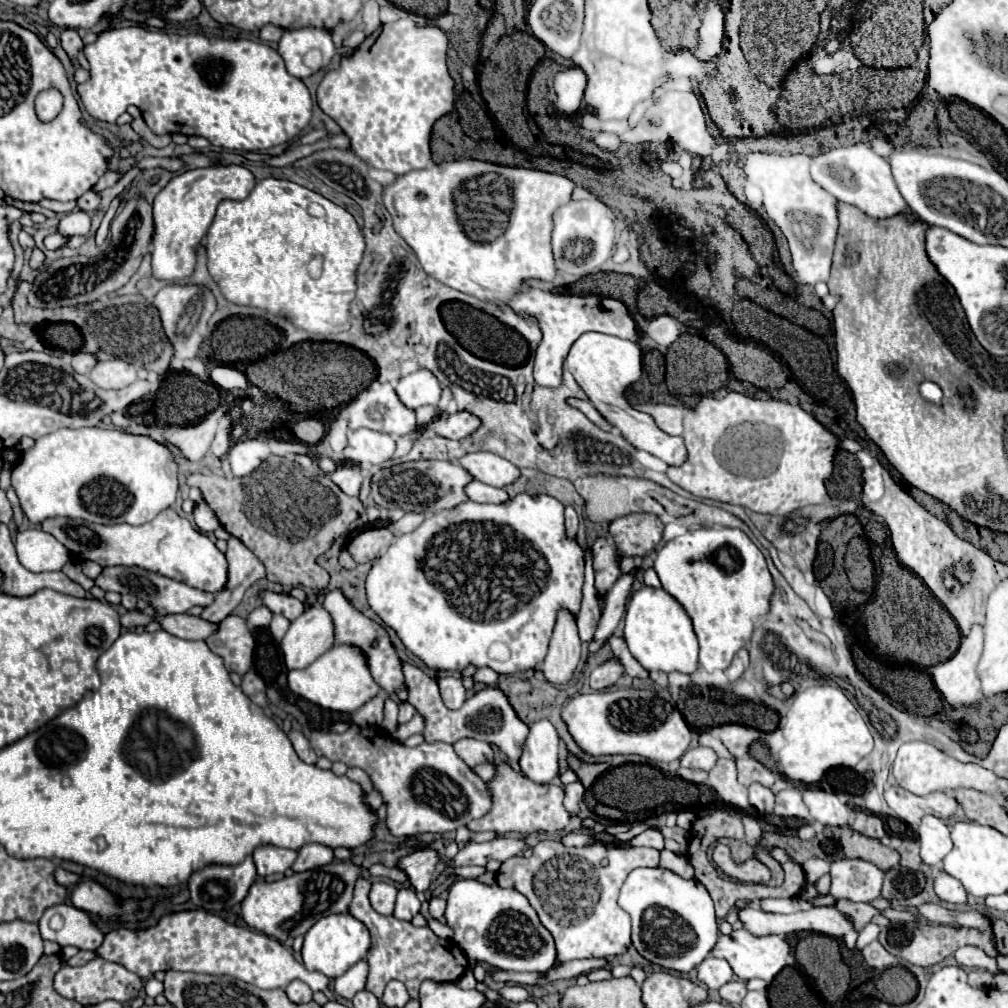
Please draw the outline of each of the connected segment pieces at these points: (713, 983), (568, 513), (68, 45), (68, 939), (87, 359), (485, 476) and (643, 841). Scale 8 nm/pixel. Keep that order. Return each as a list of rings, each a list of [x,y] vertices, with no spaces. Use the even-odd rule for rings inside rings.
[[[711,954],[699,964],[697,972],[699,972],[699,980],[705,986],[709,986],[711,990],[719,990],[723,984],[733,980],[731,966],[725,960],[719,960],[719,958],[711,956]]]
[[[567,506],[567,508],[565,508],[565,534],[567,534],[567,538],[575,538],[575,534],[577,534],[577,524],[579,524],[577,512],[575,512],[571,506]]]
[[[71,28],[61,32],[61,44],[63,44],[63,48],[65,48],[65,52],[69,54],[71,60],[75,60],[77,52],[83,48],[83,42],[81,42],[77,30],[71,30]]]
[[[57,904],[47,908],[39,920],[43,940],[59,942],[59,946],[77,946],[81,950],[97,950],[103,944],[103,932],[91,922],[87,912],[71,908],[71,904]],[[59,914],[63,918],[63,928],[53,930],[49,926],[51,916]]]
[[[77,352],[77,354],[73,356],[73,362],[71,362],[73,370],[79,372],[79,374],[87,374],[95,364],[97,364],[95,356],[91,356],[91,354],[87,354],[87,352]]]
[[[493,452],[467,454],[459,460],[459,464],[463,464],[463,468],[467,468],[467,472],[475,476],[475,480],[497,488],[505,488],[521,478],[521,470],[513,462]]]
[[[652,828],[642,832],[639,836],[635,836],[631,840],[631,844],[652,847],[661,851],[664,848],[664,837],[657,829]]]

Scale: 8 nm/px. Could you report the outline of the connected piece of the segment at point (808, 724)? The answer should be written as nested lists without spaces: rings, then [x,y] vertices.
[[[813,686],[797,694],[781,726],[785,748],[777,754],[779,772],[797,782],[813,784],[835,766],[853,768],[873,750],[873,738],[861,712],[837,686]]]

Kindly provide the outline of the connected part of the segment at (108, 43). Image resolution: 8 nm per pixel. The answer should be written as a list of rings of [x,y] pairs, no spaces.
[[[133,24],[130,26],[121,26],[121,28],[115,28],[111,32],[103,32],[97,42],[85,46],[85,56],[91,64],[89,68],[89,80],[79,84],[77,86],[77,94],[85,106],[85,110],[95,118],[95,120],[101,120],[101,122],[109,122],[113,124],[123,112],[127,112],[127,108],[133,102],[133,96],[135,96],[135,80],[139,80],[139,96],[141,100],[145,100],[147,104],[143,104],[139,110],[143,114],[143,120],[149,122],[149,128],[153,134],[185,134],[185,136],[203,136],[207,138],[213,146],[217,148],[225,148],[225,150],[237,150],[237,152],[257,152],[257,150],[267,150],[271,146],[277,146],[277,144],[285,144],[285,142],[291,142],[295,136],[301,134],[301,130],[309,124],[311,116],[313,116],[313,100],[311,100],[311,94],[307,90],[307,86],[291,76],[287,70],[285,70],[285,62],[281,58],[281,54],[277,50],[273,50],[271,46],[267,44],[261,44],[261,42],[253,42],[253,40],[223,40],[223,38],[207,38],[202,33],[190,33],[187,36],[179,36],[179,34],[170,34],[162,29],[148,29],[143,25]]]

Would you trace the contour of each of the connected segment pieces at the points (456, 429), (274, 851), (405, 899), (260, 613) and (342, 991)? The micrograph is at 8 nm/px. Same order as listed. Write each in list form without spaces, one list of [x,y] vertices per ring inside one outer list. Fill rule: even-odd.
[[[455,412],[447,420],[443,420],[443,418],[433,420],[427,426],[427,432],[435,432],[445,438],[461,440],[461,438],[469,436],[471,432],[475,432],[477,426],[479,426],[479,420],[475,420],[475,416],[471,416],[469,412]]]
[[[259,846],[253,852],[253,858],[259,876],[267,876],[267,874],[289,870],[297,858],[297,852],[289,848],[277,848],[277,846]]]
[[[399,890],[393,916],[399,918],[399,920],[407,920],[407,922],[411,922],[413,916],[419,914],[419,912],[421,912],[421,902],[419,902],[415,890]]]
[[[259,606],[257,610],[253,610],[245,620],[247,620],[247,626],[253,630],[253,628],[267,628],[269,626],[269,622],[271,622],[273,614],[267,610],[267,608],[263,608],[263,606]]]
[[[361,960],[355,966],[351,966],[343,976],[335,978],[335,992],[351,1000],[357,992],[365,988],[365,980],[367,980],[367,962]]]

